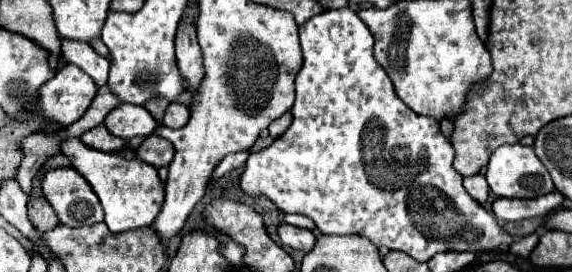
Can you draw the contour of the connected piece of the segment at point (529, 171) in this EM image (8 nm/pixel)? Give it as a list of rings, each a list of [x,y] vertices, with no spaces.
[[[506,144],[496,148],[488,162],[486,180],[490,190],[502,198],[538,198],[554,190],[546,166],[540,162],[540,158],[534,154],[530,146],[522,146],[522,144]]]

